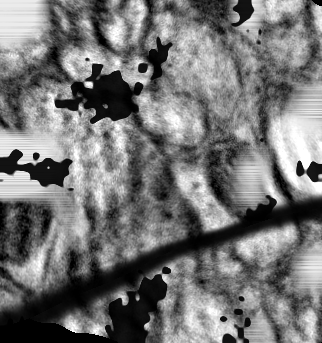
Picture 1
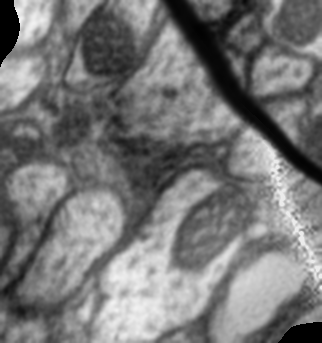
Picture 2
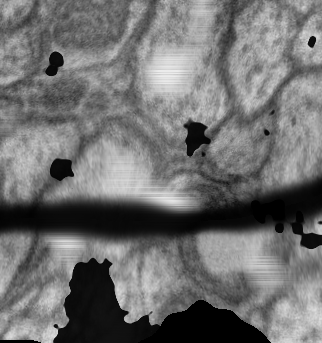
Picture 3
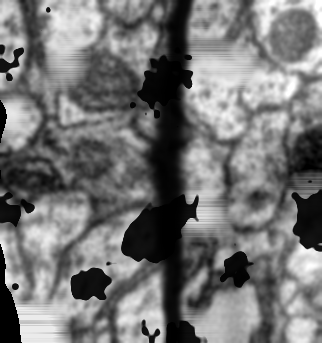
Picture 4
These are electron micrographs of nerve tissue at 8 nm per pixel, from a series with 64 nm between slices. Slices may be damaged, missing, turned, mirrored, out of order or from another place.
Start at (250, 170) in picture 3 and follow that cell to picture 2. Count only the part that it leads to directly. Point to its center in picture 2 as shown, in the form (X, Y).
(251, 157)

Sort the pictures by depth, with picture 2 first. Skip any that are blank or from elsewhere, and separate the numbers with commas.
2, 4, 1, 3

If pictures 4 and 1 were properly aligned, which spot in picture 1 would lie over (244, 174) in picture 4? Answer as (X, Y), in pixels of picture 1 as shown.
(196, 89)

